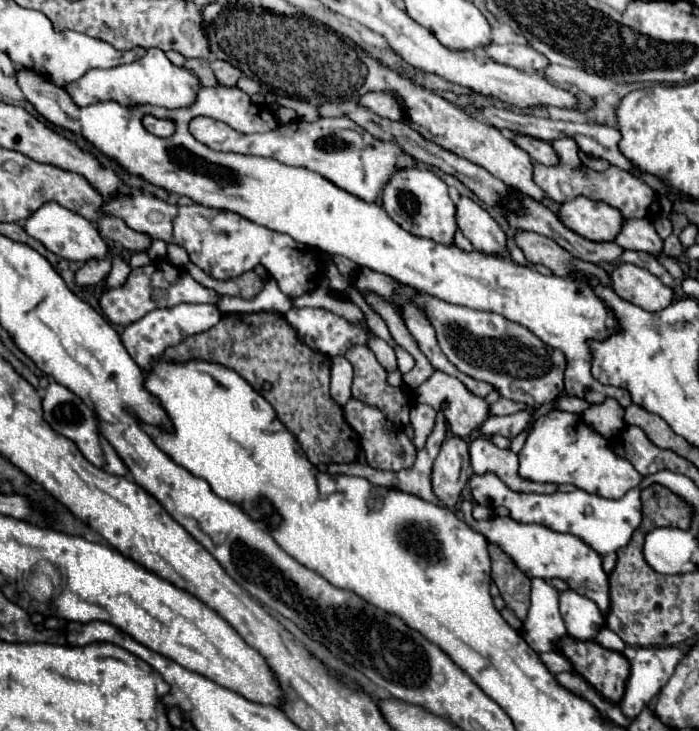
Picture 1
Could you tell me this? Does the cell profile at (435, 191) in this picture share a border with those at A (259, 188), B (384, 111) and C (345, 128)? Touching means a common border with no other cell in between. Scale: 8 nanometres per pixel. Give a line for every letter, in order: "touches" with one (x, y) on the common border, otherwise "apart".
A: touches (410, 231)
B: apart
C: touches (388, 181)

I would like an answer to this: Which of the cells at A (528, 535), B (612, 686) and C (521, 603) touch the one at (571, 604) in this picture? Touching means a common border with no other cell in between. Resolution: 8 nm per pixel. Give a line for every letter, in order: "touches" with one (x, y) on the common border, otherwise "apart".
A: touches (589, 598)
B: touches (580, 640)
C: apart

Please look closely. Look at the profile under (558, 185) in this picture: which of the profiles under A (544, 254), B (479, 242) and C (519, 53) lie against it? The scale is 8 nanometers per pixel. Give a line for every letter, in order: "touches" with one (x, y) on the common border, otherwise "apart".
A: apart
B: apart
C: apart

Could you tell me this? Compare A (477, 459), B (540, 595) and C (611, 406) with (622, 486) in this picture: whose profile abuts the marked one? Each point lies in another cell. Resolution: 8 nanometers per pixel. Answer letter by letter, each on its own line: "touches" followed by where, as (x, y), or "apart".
A: touches (531, 479)
B: apart
C: touches (594, 428)

